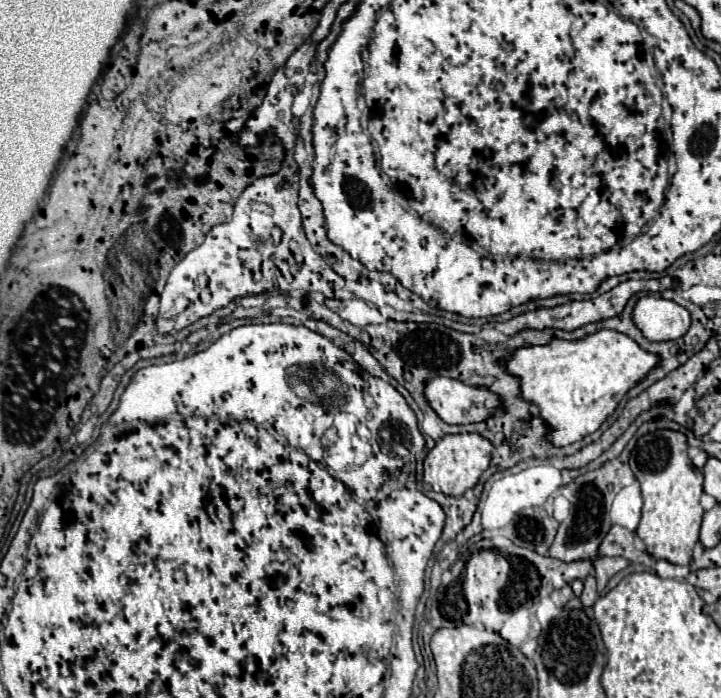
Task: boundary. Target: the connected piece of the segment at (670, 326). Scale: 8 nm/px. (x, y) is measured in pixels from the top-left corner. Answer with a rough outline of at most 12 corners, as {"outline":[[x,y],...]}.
{"outline":[[640,297],[632,319],[648,341],[672,341],[690,313],[662,297]]}

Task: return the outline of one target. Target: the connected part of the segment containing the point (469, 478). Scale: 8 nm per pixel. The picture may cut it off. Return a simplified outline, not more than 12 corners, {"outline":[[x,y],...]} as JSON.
{"outline":[[446,435],[424,459],[434,491],[462,497],[488,469],[492,443]]}

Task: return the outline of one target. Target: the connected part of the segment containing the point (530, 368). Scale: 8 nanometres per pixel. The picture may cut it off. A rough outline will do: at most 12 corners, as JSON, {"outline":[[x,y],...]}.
{"outline":[[610,329],[520,347],[508,375],[566,447],[656,363]]}

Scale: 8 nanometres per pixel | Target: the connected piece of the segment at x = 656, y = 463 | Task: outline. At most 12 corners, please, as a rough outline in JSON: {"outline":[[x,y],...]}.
{"outline":[[642,435],[636,533],[656,559],[688,565],[704,477],[686,435]]}

